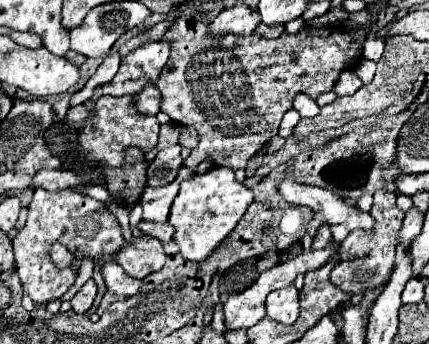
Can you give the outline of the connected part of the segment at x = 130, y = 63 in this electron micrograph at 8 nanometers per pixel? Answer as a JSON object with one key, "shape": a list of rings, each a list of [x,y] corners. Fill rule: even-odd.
{"shape":[[[166,41],[140,45],[122,59],[120,71],[110,83],[102,85],[102,93],[112,97],[138,93],[144,85],[148,85],[160,75],[162,67],[168,61],[168,55],[170,55],[170,45]]]}

